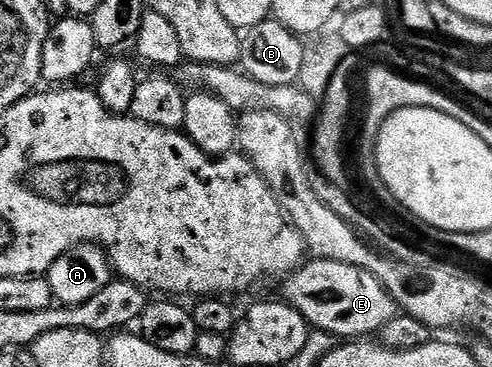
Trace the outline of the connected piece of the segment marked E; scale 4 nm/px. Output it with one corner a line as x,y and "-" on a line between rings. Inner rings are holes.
312,257
297,267
289,279
292,279
288,283
291,302
302,313
309,328
324,330
342,341
360,341
375,336
382,325
398,313
396,302
382,281
358,265

